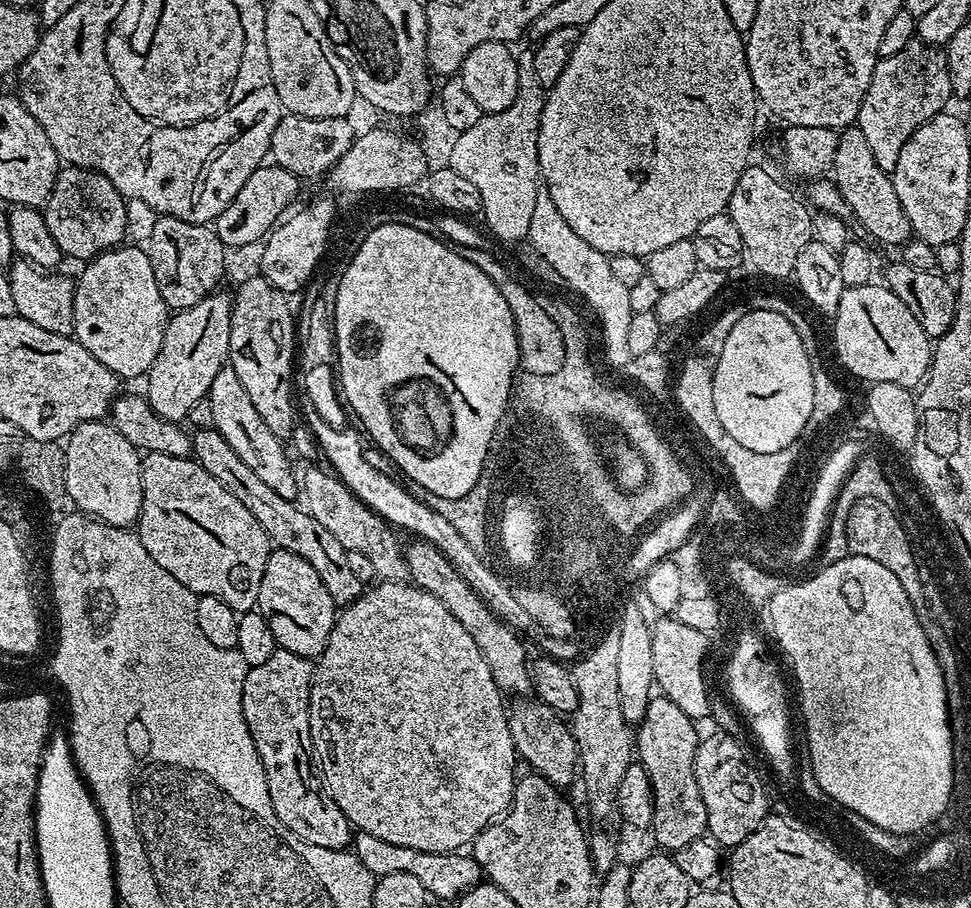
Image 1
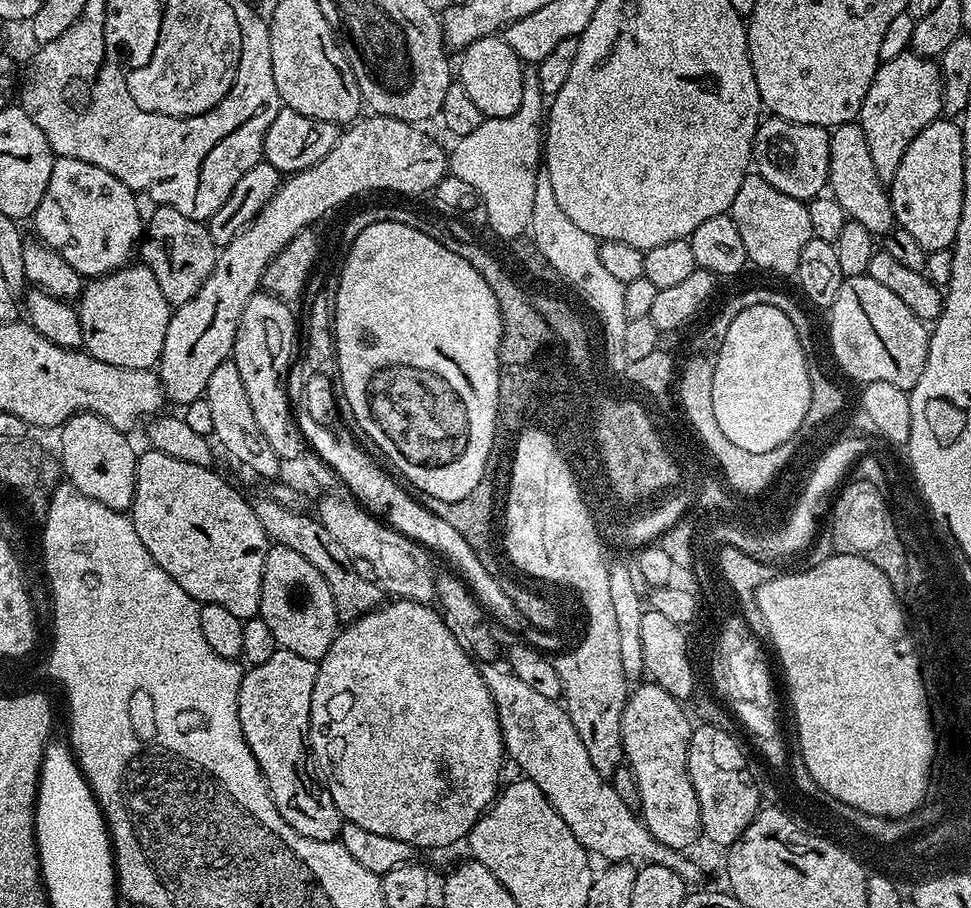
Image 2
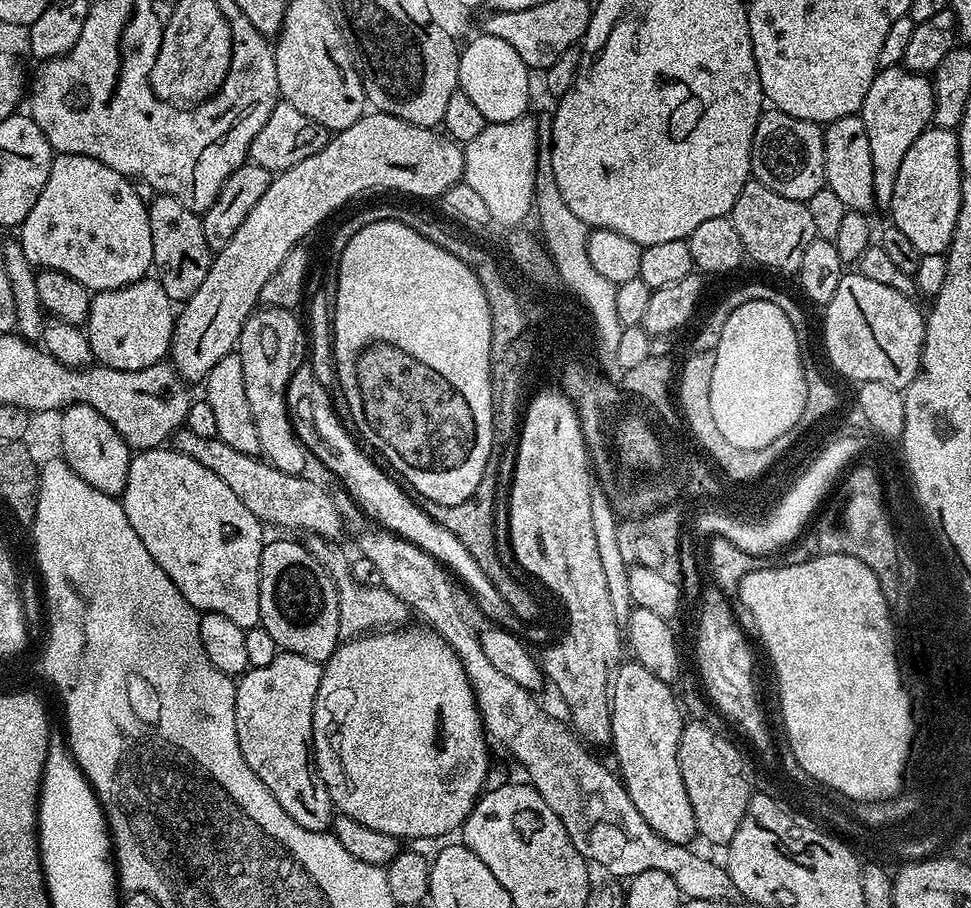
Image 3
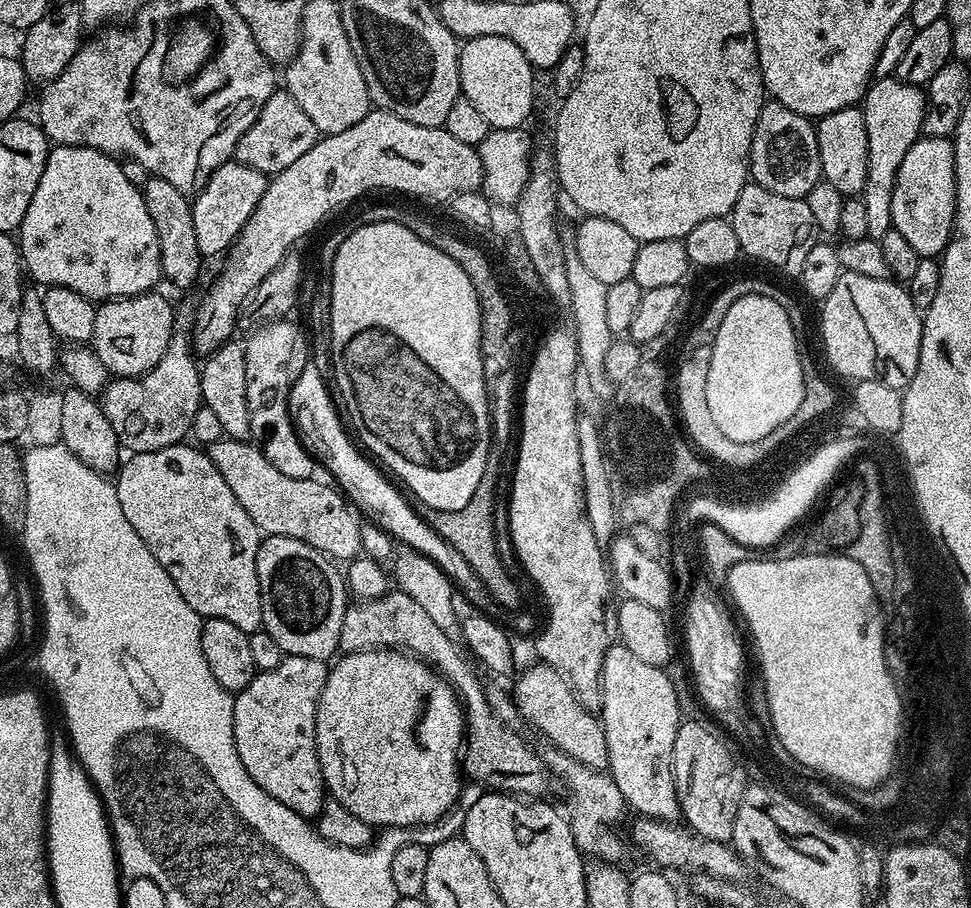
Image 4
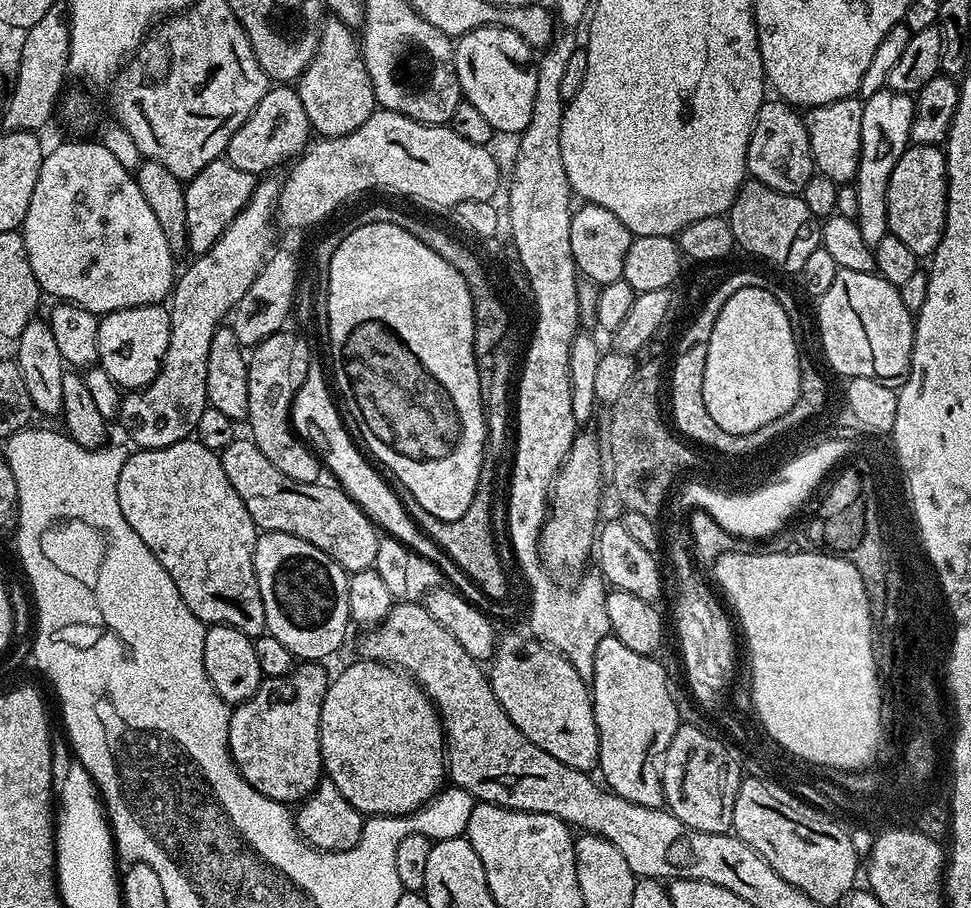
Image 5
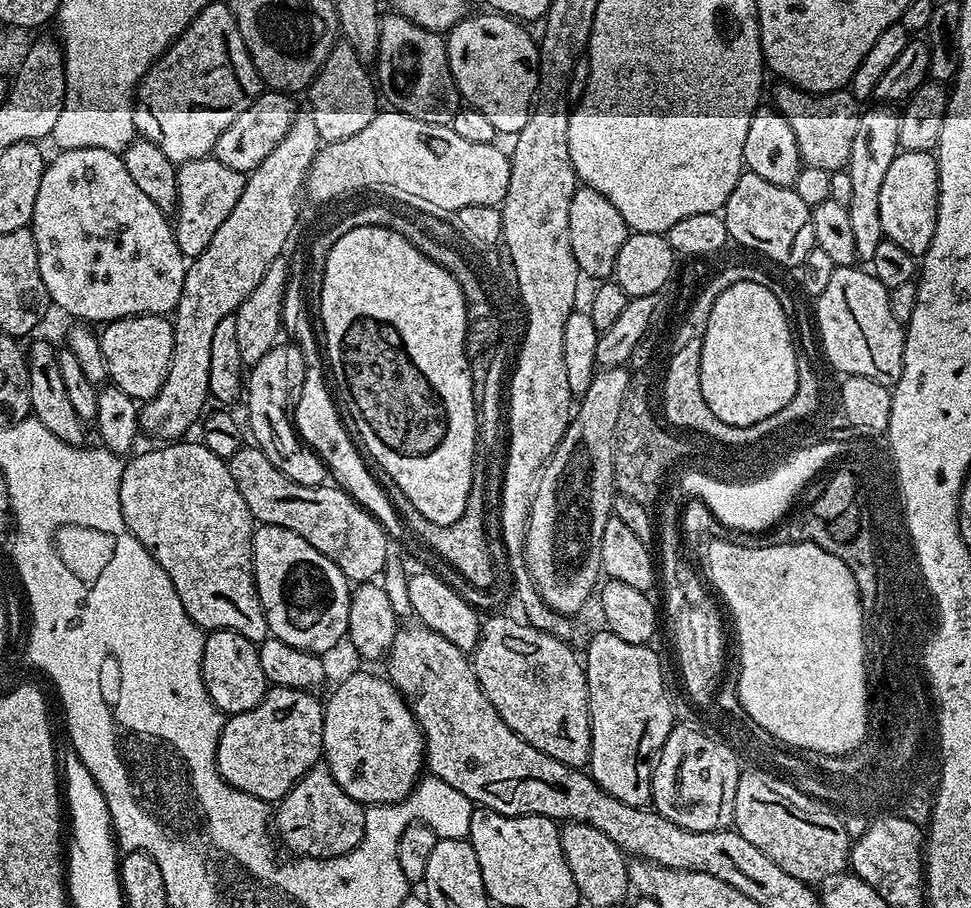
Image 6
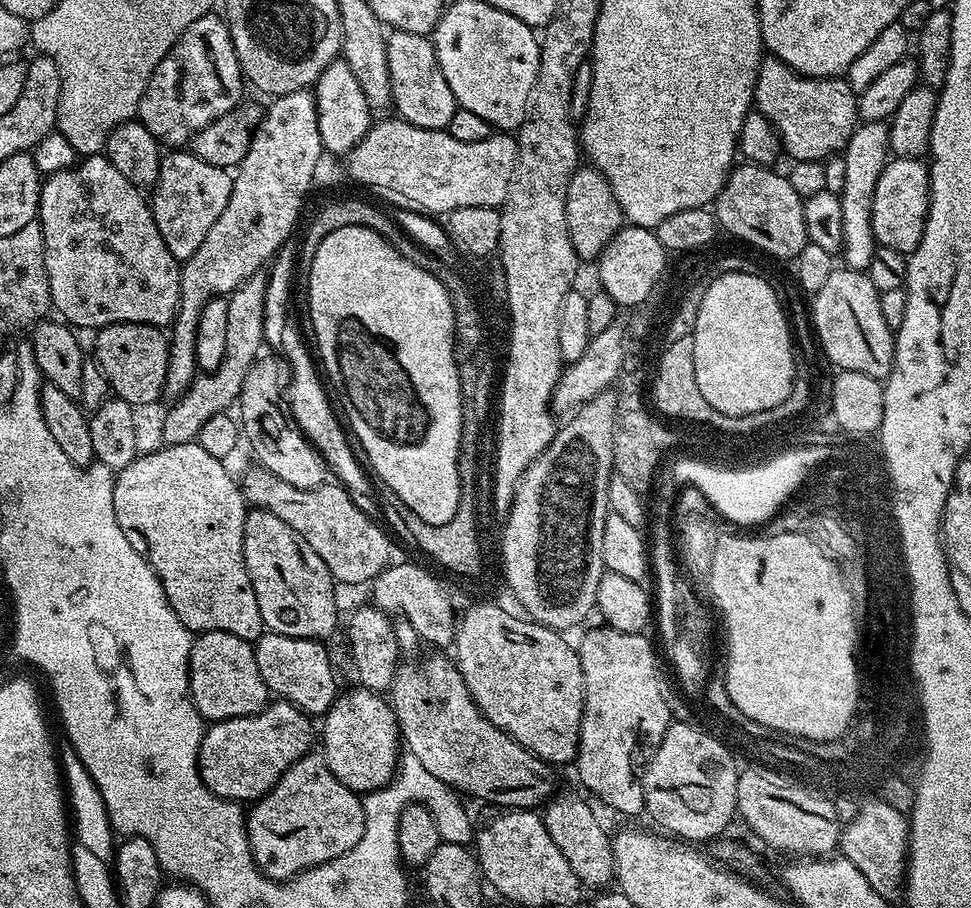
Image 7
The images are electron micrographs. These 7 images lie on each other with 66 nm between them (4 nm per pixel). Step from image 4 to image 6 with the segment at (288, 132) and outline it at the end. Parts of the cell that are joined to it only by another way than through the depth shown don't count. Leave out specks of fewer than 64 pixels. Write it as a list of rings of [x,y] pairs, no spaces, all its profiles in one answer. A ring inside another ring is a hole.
[[[261,91],[255,102],[242,110],[242,114],[238,114],[238,118],[234,118],[226,130],[222,130],[214,149],[215,159],[230,166],[230,170],[245,174],[255,170],[264,161],[266,154],[270,154],[270,150],[274,150],[274,146],[286,138],[290,126],[296,121],[298,109],[292,100],[295,99],[286,92]]]

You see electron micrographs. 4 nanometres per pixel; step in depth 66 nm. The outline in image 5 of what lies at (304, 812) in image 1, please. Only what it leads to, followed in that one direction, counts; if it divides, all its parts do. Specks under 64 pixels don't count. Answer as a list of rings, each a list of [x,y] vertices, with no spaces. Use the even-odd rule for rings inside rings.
[[[300,662],[285,676],[269,676],[260,689],[246,702],[232,708],[228,752],[236,763],[236,769],[266,798],[274,798],[280,804],[299,805],[321,782],[320,715],[324,692],[328,689],[330,676],[324,673],[320,662]]]

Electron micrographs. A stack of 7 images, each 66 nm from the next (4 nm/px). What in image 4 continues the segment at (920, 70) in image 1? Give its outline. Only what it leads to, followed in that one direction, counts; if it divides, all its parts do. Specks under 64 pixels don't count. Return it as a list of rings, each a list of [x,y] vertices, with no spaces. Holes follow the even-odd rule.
[[[895,78],[873,79],[864,93],[862,107],[866,118],[866,186],[862,199],[866,206],[866,230],[871,239],[878,240],[892,227],[890,202],[898,178],[898,166],[906,158],[906,150],[920,139],[924,126],[926,92],[923,87],[907,84]]]

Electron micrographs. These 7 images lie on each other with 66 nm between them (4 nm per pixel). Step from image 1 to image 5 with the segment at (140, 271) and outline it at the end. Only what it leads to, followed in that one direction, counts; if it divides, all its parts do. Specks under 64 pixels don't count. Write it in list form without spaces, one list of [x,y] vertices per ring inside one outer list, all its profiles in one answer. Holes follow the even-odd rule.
[[[147,304],[100,316],[98,326],[98,364],[121,389],[144,388],[160,373],[172,337],[172,316],[167,307]]]

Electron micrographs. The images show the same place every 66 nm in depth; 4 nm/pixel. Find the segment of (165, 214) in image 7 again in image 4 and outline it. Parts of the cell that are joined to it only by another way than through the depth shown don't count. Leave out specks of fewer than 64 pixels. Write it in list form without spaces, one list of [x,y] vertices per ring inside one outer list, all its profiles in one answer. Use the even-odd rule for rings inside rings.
[[[235,162],[223,164],[212,171],[206,186],[195,193],[191,201],[194,235],[201,257],[227,253],[246,226],[250,214],[254,214],[258,202],[262,202],[262,194],[266,194],[268,182],[269,177],[263,172]]]

